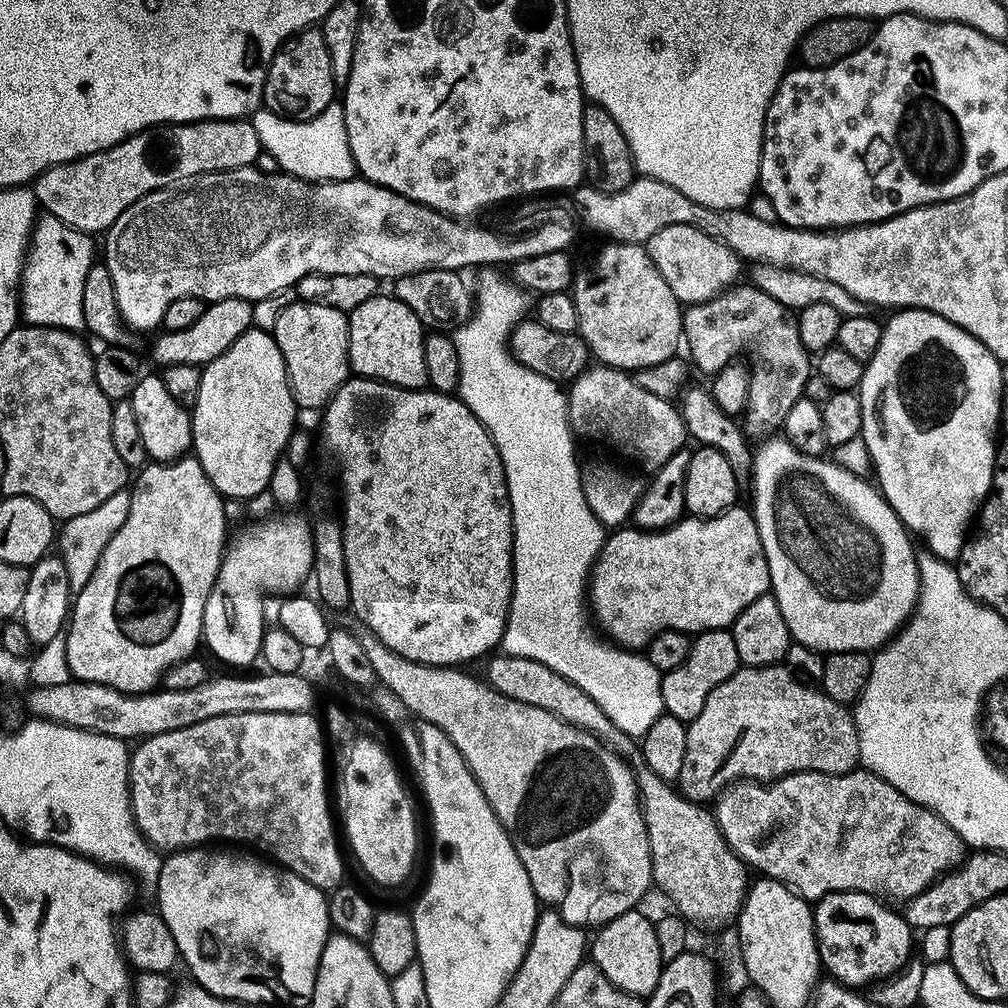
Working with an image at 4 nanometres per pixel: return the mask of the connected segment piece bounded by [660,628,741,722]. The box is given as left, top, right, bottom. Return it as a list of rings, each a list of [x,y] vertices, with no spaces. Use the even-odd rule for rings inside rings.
[[[711,628],[708,632],[699,633],[692,641],[692,649],[686,662],[660,677],[665,713],[685,722],[698,718],[698,714],[702,714],[702,706],[706,706],[706,698],[710,698],[710,690],[726,682],[726,678],[735,674],[739,667],[741,663],[731,631]]]

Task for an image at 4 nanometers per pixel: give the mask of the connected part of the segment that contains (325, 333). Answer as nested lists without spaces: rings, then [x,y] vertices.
[[[289,302],[278,314],[278,322],[271,333],[284,359],[288,385],[297,409],[323,409],[350,378],[348,362],[348,313],[334,310],[334,306],[318,306],[314,302]]]

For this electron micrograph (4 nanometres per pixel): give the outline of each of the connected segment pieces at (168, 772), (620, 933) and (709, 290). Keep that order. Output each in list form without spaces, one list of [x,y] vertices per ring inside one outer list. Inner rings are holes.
[[[311,711],[307,712],[292,712],[292,713],[228,713],[222,714],[220,717],[208,718],[206,721],[198,722],[197,725],[186,726],[185,729],[170,730],[169,733],[158,733],[153,736],[146,736],[139,741],[133,747],[130,752],[130,759],[128,761],[128,797],[132,803],[132,817],[136,820],[136,825],[138,830],[144,836],[144,839],[152,845],[153,848],[159,850],[164,854],[171,854],[174,852],[183,852],[186,848],[199,848],[201,846],[207,845],[209,842],[216,842],[212,840],[245,840],[248,844],[253,844],[256,849],[261,853],[267,854],[277,865],[283,866],[288,869],[288,871],[298,874],[306,882],[310,882],[314,887],[321,890],[331,890],[334,888],[341,887],[345,883],[344,880],[344,860],[340,857],[340,848],[336,845],[336,828],[332,825],[332,812],[328,809],[328,780],[324,777],[324,748],[326,752],[326,736],[322,731],[322,724],[319,719],[316,720],[312,717],[313,713]]]
[[[633,910],[603,925],[593,936],[596,937],[590,940],[590,960],[608,981],[632,996],[651,996],[666,963],[658,950],[656,926],[642,918],[639,910]]]
[[[666,226],[666,230],[658,230],[658,234],[654,234],[648,240],[646,247],[648,256],[654,262],[658,274],[662,274],[662,278],[666,278],[666,286],[670,286],[670,290],[674,290],[681,305],[701,304],[712,300],[720,293],[727,292],[739,281],[736,279],[740,276],[741,257],[737,256],[734,250],[730,250],[730,246],[722,246],[722,242],[710,238],[710,234],[702,234],[702,230],[698,230],[694,226]]]

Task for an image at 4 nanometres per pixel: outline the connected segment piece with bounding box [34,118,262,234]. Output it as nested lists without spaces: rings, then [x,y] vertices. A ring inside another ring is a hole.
[[[244,118],[157,126],[134,134],[105,152],[47,168],[34,181],[36,202],[47,215],[66,222],[66,226],[89,234],[104,234],[122,210],[134,206],[138,198],[159,188],[195,181],[205,172],[251,168],[261,154],[258,134]]]

